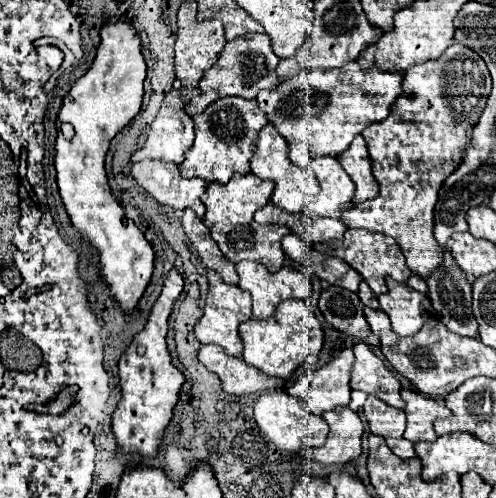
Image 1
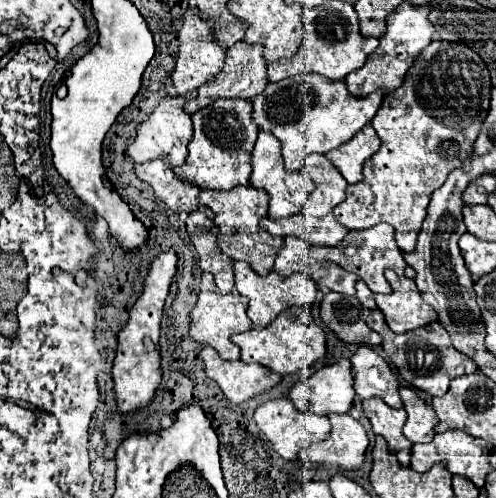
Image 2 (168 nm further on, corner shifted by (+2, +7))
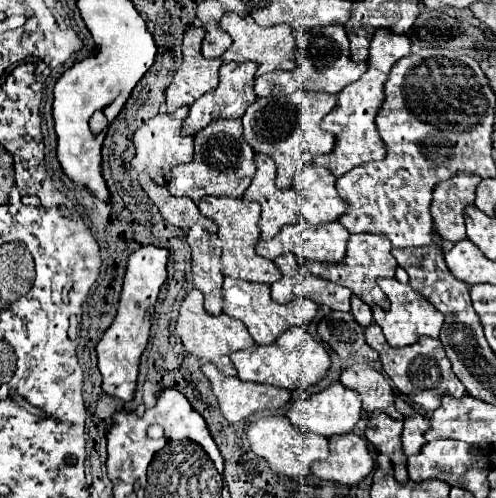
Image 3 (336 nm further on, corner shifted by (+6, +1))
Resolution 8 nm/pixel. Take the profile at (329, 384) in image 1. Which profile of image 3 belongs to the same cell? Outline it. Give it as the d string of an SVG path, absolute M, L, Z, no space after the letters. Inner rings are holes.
M334 383L332 387L292 405L288 417L294 423L296 429L304 431L304 433L318 433L324 437L332 437L332 435L346 435L354 429L354 425L358 423L362 413L362 403L360 403L360 395L340 387L340 383Z

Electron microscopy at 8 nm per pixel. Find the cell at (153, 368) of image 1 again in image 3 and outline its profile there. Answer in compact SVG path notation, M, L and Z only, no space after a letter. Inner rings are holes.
M142 245L134 253L130 253L128 263L126 263L124 283L122 283L118 313L112 325L106 329L106 333L96 345L98 369L102 373L102 389L124 401L130 401L134 397L136 379L138 379L138 363L148 343L154 303L156 303L160 285L166 281L166 261L168 261L168 251L154 245Z

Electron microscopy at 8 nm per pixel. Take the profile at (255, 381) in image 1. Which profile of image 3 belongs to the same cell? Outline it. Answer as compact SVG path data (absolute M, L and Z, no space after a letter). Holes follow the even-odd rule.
M204 363L202 373L208 377L224 417L248 417L264 409L280 409L292 397L290 391L280 387L242 383L238 377L226 377L214 367L214 363Z

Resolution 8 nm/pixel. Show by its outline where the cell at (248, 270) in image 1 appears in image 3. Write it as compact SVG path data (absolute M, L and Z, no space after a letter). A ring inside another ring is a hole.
M226 277L222 295L224 295L224 313L230 315L232 319L242 321L258 345L274 343L278 339L278 335L282 335L290 327L296 327L296 325L308 327L318 313L318 305L312 299L292 299L290 303L278 305L270 297L270 285L250 283L250 281L242 281L242 279Z

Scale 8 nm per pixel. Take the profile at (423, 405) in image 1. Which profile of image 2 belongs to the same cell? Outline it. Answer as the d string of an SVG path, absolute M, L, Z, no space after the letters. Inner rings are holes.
M400 387L400 397L404 401L404 409L408 413L404 425L404 437L412 443L428 443L434 437L434 411L432 407L410 387Z

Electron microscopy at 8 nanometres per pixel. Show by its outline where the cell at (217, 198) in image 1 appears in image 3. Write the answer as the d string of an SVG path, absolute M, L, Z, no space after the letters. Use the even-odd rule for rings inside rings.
M206 196L198 203L198 209L204 217L212 219L218 225L218 239L222 241L222 263L220 271L226 277L236 277L252 283L274 283L282 275L274 269L270 259L262 259L256 255L254 247L258 243L258 215L260 207L256 203L244 203L242 199L226 199L226 197Z

